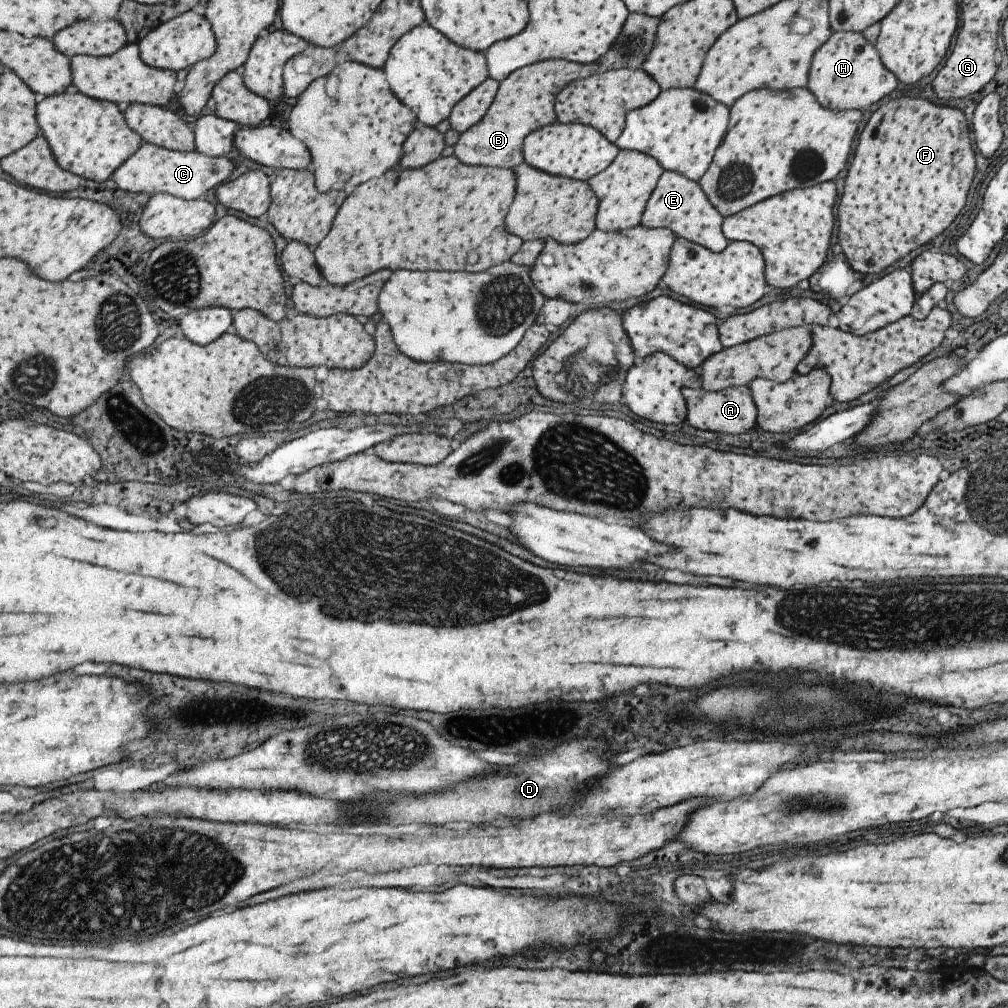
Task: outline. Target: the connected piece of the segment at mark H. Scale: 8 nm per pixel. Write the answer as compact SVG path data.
M835 31L811 57L806 86L819 106L834 111L867 110L868 106L881 100L895 90L898 80L880 61L874 45L863 38L862 33Z

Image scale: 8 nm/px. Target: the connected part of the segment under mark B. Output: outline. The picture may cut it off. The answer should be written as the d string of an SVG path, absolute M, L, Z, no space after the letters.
M547 59L514 70L502 81L498 82L498 89L493 102L489 105L483 118L477 124L471 126L471 128L460 133L457 142L453 145L452 155L466 165L483 165L502 169L512 169L514 166L517 166L523 162L522 140L527 134L539 127L550 125L556 120L554 100L557 93L570 82L590 77L595 72L599 72L597 64L598 61L579 64L573 61L566 61L565 59Z

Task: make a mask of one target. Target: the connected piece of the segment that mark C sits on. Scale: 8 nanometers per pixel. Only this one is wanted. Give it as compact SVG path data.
M145 143L142 148L122 164L112 180L119 188L129 192L167 193L182 199L199 199L203 192L224 183L233 172L233 161L226 157L208 157L193 149L192 151L172 151Z

